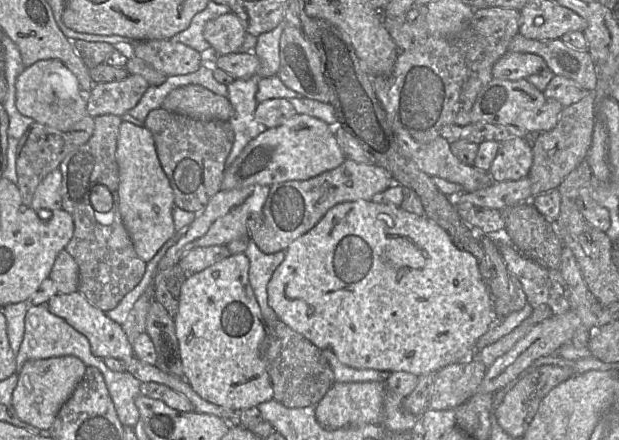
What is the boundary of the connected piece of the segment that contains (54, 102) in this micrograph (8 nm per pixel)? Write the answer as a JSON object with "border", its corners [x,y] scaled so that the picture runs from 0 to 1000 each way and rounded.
{"border":[[[68,136],[39,155],[26,186],[26,243],[57,277],[110,298],[141,259],[141,218],[123,173],[95,136]]]}

